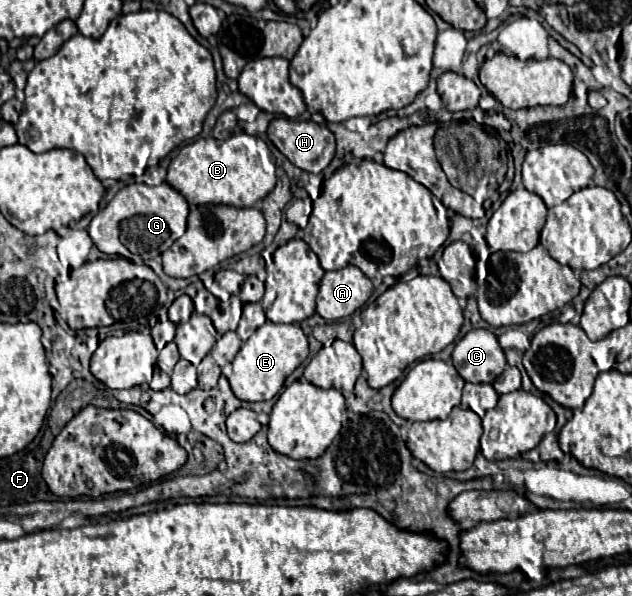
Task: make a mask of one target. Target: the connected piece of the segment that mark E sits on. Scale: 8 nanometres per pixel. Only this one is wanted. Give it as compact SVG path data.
M266 322L260 326L238 350L236 358L232 360L232 376L230 388L236 394L236 398L244 402L262 402L274 398L280 388L284 386L284 380L308 358L308 340L298 324L274 324Z

